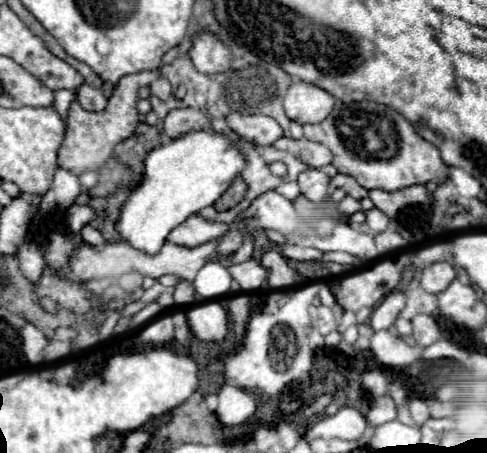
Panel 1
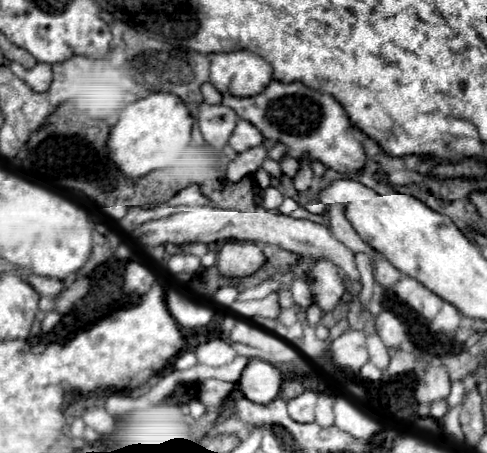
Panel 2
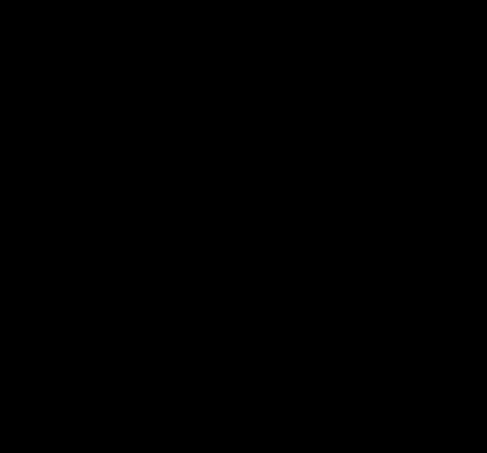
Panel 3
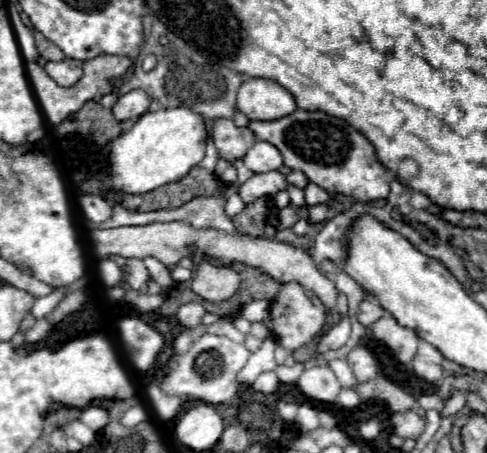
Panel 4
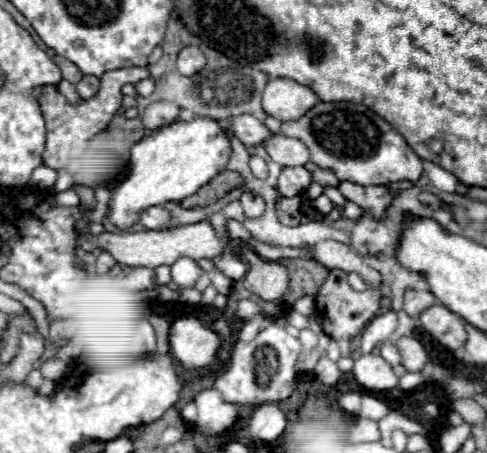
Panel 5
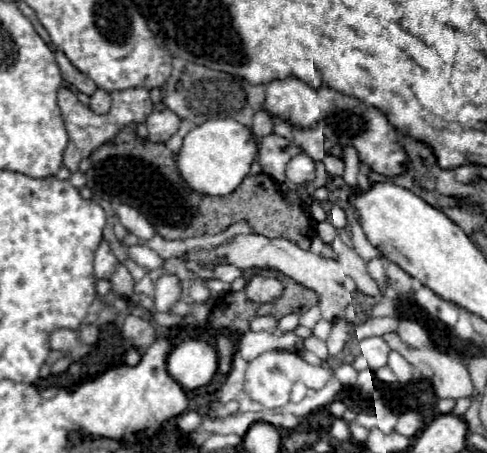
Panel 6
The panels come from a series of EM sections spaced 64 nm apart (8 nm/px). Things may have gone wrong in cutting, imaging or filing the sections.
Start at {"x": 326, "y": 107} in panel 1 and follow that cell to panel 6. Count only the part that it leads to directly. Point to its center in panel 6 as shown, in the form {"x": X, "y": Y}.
{"x": 292, "y": 99}

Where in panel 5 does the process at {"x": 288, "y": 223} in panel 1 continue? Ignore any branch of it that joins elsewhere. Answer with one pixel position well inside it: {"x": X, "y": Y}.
{"x": 254, "y": 205}

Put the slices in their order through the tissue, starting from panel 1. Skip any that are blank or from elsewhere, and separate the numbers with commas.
1, 5, 4, 2, 6

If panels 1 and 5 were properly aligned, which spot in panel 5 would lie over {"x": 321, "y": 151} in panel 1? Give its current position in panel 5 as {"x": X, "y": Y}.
{"x": 299, "y": 150}

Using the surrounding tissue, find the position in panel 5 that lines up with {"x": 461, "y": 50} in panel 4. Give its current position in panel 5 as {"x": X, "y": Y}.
{"x": 472, "y": 28}

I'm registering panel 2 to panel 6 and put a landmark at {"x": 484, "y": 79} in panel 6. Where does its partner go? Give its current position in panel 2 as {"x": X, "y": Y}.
{"x": 436, "y": 61}

